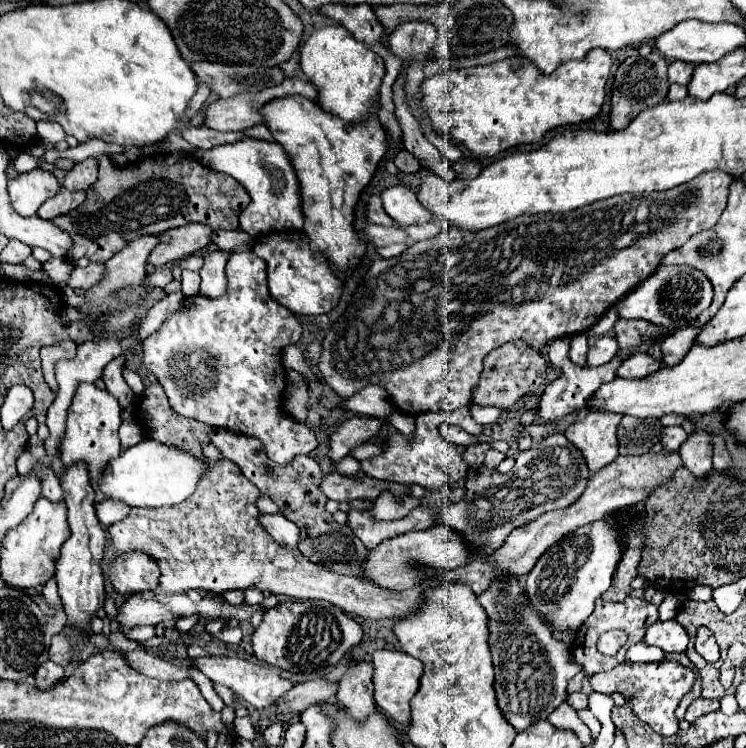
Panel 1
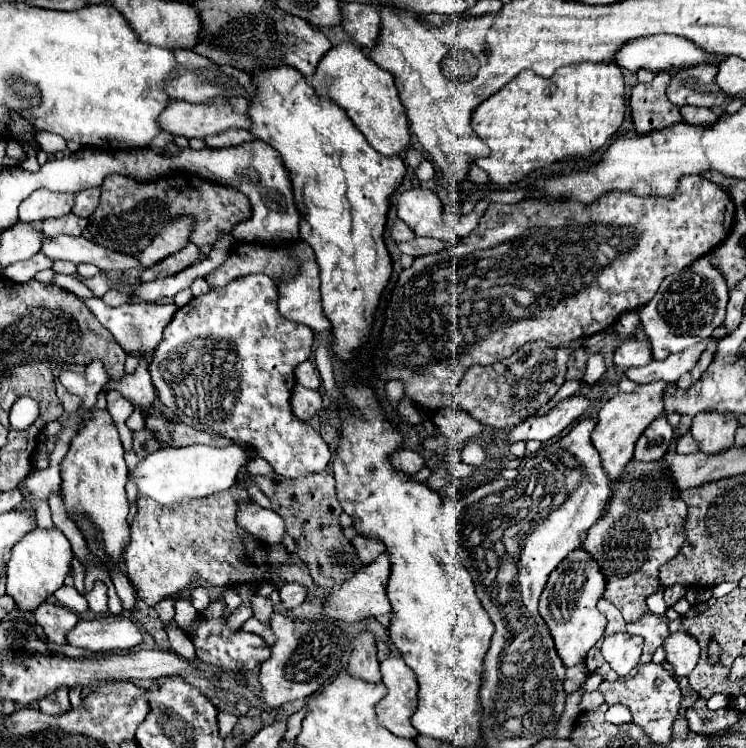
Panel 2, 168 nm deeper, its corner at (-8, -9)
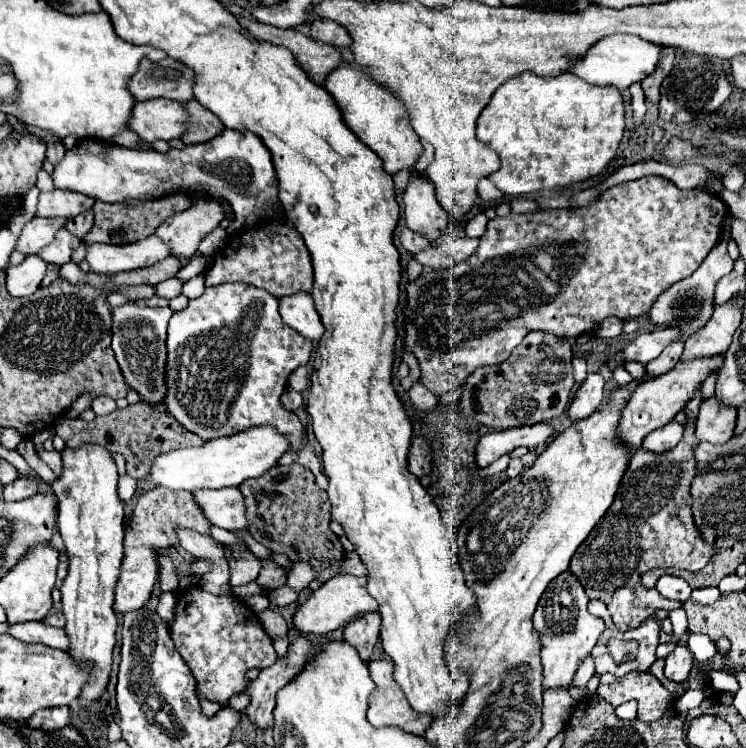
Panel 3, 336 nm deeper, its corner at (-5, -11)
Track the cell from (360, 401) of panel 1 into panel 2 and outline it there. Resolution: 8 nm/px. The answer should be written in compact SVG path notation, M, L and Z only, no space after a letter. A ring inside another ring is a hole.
M400 379L390 381L390 383L386 385L386 393L388 393L388 399L390 399L392 403L398 403L398 401L402 399L402 395L404 395L404 381L400 381Z

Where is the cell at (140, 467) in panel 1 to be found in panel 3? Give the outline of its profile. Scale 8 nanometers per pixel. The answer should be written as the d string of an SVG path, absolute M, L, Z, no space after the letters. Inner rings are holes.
M251 427L249 431L241 431L241 435L221 437L207 441L201 447L187 447L187 449L175 449L165 455L159 455L149 471L149 481L155 487L165 487L171 491L197 491L197 489L215 489L207 485L225 485L225 487L237 487L245 479L261 477L265 471L269 471L277 459L289 449L289 443L285 439L279 439L277 431L271 427Z

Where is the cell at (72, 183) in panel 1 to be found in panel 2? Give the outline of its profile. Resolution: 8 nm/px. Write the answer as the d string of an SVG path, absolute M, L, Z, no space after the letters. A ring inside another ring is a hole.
M100 187L76 193L76 205L74 205L72 213L88 219L94 213L94 209L98 207L98 201L100 201Z

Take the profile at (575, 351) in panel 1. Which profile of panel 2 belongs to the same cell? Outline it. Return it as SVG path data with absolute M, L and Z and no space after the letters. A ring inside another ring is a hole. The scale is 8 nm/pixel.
M600 353L590 355L590 359L588 359L588 363L586 363L584 383L588 383L588 385L598 383L600 377L604 375L604 371L606 371L606 367L604 367L604 359L602 359L602 355L600 355Z

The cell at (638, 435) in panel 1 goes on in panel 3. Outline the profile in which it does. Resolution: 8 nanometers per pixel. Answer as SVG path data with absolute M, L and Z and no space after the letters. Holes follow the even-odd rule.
M669 421L665 427L659 427L657 431L651 431L645 439L643 439L643 449L651 451L651 453L665 453L671 447L675 447L675 443L679 443L683 435L683 425Z

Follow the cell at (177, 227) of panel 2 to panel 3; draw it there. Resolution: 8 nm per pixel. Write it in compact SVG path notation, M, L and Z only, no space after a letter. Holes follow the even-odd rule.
M209 197L197 199L193 207L169 217L155 235L171 249L175 257L189 259L197 253L199 241L223 221L221 203Z

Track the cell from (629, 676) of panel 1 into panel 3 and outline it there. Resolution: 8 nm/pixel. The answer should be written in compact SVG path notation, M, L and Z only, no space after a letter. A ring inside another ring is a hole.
M631 671L611 685L599 685L597 693L613 707L637 699L641 721L657 721L673 707L671 693L659 683L659 679L651 671Z

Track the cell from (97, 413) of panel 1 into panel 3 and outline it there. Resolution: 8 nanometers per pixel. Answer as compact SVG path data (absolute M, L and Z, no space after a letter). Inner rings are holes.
M85 443L75 449L65 449L61 453L63 457L63 473L57 477L51 485L58 501L57 525L61 531L61 537L67 547L69 555L69 573L61 587L61 601L63 601L63 613L67 617L65 629L71 637L71 649L69 655L77 661L93 661L95 669L89 679L89 687L81 693L83 707L89 705L93 699L101 697L111 671L111 651L115 645L115 629L117 629L117 617L113 611L113 595L119 581L121 571L121 559L123 559L123 501L117 493L117 465L113 459L113 453L97 443Z

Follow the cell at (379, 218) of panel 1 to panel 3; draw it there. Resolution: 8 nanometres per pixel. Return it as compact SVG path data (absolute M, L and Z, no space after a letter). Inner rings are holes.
M403 229L403 231L399 233L399 241L401 241L401 245L403 245L409 253L413 253L413 255L415 255L417 251L429 247L429 241L427 241L425 237L413 233L411 229Z

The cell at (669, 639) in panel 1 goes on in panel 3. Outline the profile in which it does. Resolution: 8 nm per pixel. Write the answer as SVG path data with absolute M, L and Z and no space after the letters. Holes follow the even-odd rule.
M677 645L665 659L665 677L683 683L689 677L689 671L693 667L693 655L687 645Z

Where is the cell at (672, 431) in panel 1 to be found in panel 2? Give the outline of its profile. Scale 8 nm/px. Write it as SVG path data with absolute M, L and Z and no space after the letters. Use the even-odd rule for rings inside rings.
M688 433L688 435L684 435L684 437L678 441L676 451L678 451L678 453L696 453L696 451L700 451L700 447L698 447L696 439Z

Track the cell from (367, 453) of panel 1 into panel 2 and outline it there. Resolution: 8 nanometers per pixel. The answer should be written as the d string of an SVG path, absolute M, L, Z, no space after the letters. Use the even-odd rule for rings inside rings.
M400 449L398 453L394 453L392 457L392 463L396 469L408 473L408 475L414 475L418 473L426 463L424 463L424 457L416 451L410 451L410 449Z

